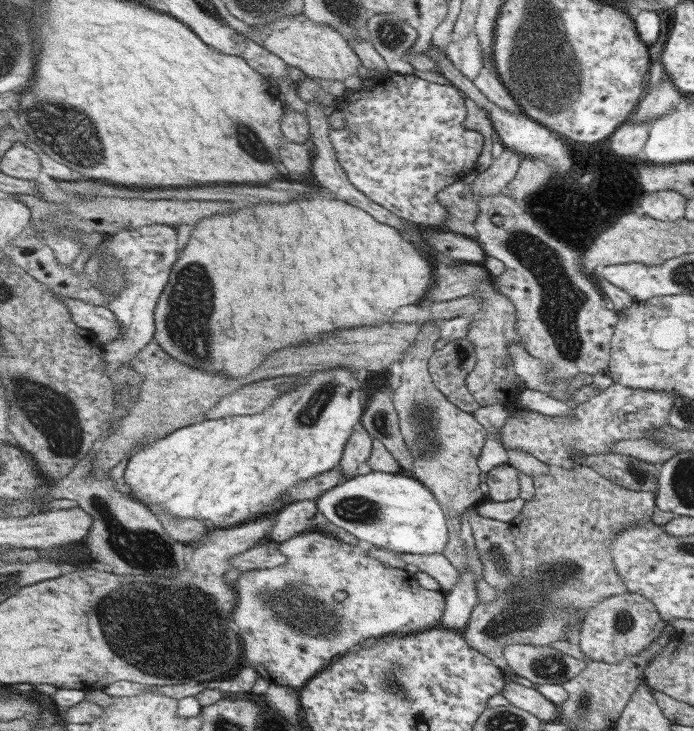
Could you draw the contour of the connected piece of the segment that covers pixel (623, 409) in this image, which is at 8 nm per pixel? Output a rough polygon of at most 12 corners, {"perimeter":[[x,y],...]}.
{"perimeter":[[621,384],[573,406],[573,418],[523,410],[505,448],[575,468],[667,424],[675,392]]}

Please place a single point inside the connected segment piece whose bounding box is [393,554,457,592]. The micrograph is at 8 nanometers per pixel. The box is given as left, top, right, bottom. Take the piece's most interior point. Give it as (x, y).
(435, 566)

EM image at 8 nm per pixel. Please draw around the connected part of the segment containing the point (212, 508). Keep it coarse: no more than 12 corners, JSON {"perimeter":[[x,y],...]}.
{"perimeter":[[307,372],[263,412],[129,458],[137,500],[233,528],[337,466],[365,390]]}

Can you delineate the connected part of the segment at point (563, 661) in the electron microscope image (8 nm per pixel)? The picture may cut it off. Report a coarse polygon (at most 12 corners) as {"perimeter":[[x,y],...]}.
{"perimeter":[[507,644],[513,676],[563,686],[587,668],[553,646]]}

